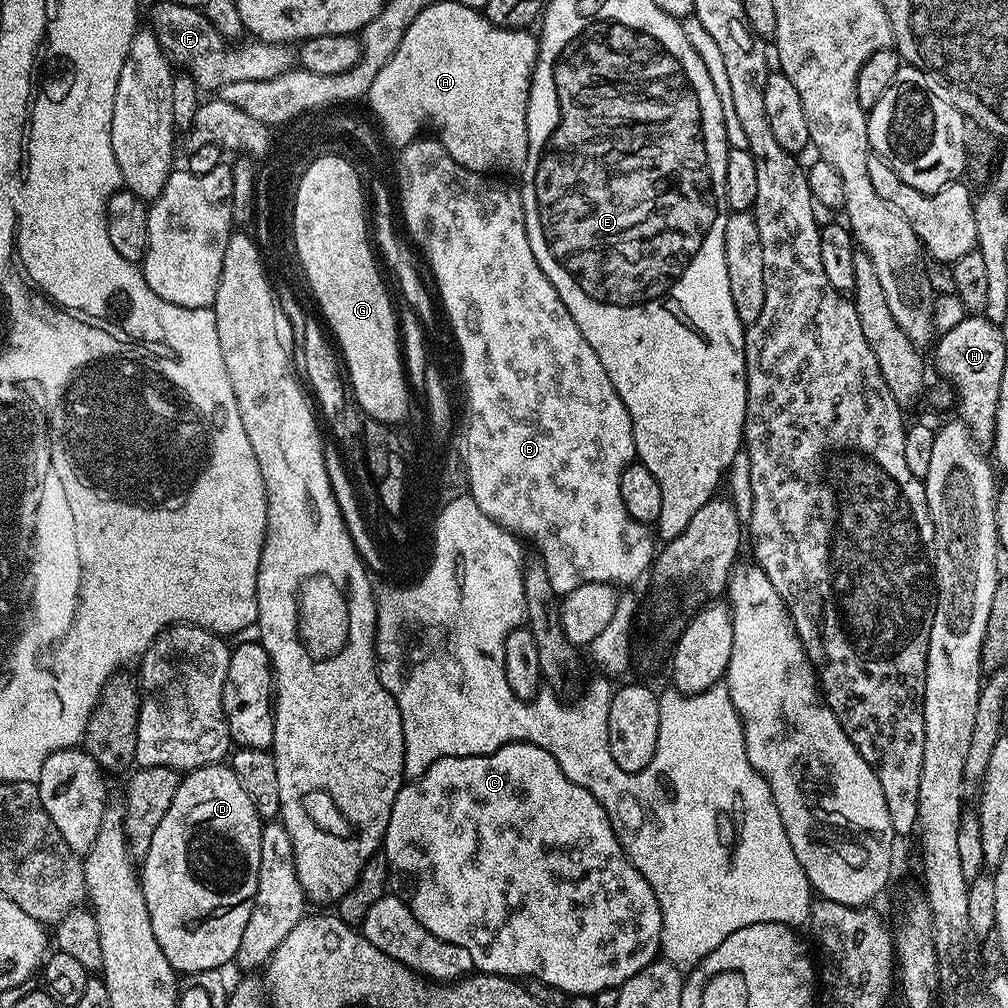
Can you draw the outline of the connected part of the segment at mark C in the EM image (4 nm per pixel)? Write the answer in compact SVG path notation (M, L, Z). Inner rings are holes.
M507 744L498 750L494 750L494 754L486 754L485 756L451 756L450 758L438 758L417 780L404 783L398 790L398 798L394 798L394 806L390 810L390 822L386 826L382 855L388 863L388 879L390 881L391 891L407 904L408 909L414 914L414 918L418 918L418 922L422 926L426 926L426 930L430 930L430 934L434 934L446 942L454 942L454 946L462 946L464 949L470 950L472 967L481 972L489 972L490 974L510 976L513 978L541 980L550 986L558 986L558 990L568 993L569 997L595 997L596 993L605 992L607 988L615 988L617 990L621 988L630 978L634 978L634 974L638 974L638 970L642 970L647 964L651 964L653 960L657 959L658 953L660 952L662 910L658 906L658 898L654 894L650 882L646 882L643 874L628 860L628 856L622 850L622 846L614 834L610 818L606 814L606 810L602 810L598 798L594 798L594 794L590 794L590 790L586 790L582 786L570 782L570 778L566 778L566 774L562 774L562 766L560 763L558 763L549 752L542 750L542 746L534 746L533 744Z

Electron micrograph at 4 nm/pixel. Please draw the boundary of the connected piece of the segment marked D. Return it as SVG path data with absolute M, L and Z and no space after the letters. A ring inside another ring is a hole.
M227 763L207 764L187 773L178 786L178 794L174 794L174 802L170 802L170 810L166 810L166 818L158 822L158 830L154 830L154 838L150 838L150 850L142 858L142 867L138 875L142 894L146 898L146 910L150 910L150 926L154 926L154 938L158 938L158 946L162 946L162 954L166 954L166 962L177 974L191 974L202 970L220 970L223 964L232 964L238 954L238 946L242 942L242 934L246 930L246 922L250 922L250 910L254 910L254 894L258 890L258 862L262 862L262 830L264 824L254 810L254 802L250 802L250 794L242 790L242 782L234 774Z

